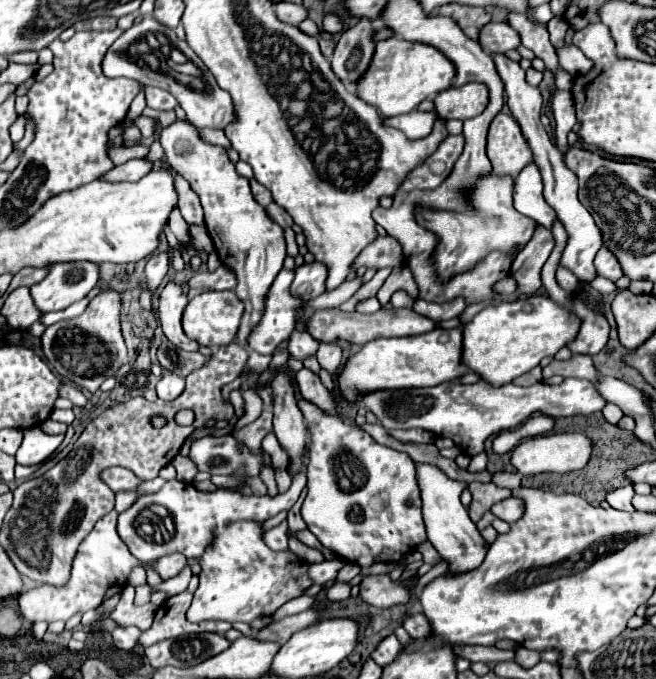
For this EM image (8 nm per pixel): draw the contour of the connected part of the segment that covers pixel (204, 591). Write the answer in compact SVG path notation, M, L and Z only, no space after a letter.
M233 522L215 532L213 544L201 556L199 588L193 594L193 604L187 610L191 622L225 620L225 622L253 622L261 616L271 616L287 600L303 594L311 586L307 578L309 564L295 554L273 552L261 538L259 522Z

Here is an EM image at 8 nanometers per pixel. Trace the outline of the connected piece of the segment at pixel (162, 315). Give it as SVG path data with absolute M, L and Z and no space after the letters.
M169 282L165 286L165 290L161 292L161 300L159 300L159 322L161 322L161 328L167 336L167 340L171 340L177 348L181 350L193 350L197 352L199 350L199 344L189 340L181 328L181 316L183 316L183 310L187 306L187 296L185 292L181 290L181 286Z

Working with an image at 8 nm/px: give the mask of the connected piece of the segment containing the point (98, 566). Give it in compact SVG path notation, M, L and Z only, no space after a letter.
M113 510L107 516L103 516L95 524L95 528L89 532L89 536L79 544L79 550L73 560L71 578L69 578L67 586L57 588L59 602L67 604L67 618L71 618L77 612L83 614L91 608L97 608L101 602L105 602L113 594L119 594L127 586L127 578L129 578L131 570L135 566L143 566L125 548L125 544L121 542L117 530L115 530L115 524L117 524L117 512Z

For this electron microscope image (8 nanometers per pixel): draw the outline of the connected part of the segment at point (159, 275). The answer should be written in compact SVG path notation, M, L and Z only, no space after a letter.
M161 252L149 257L145 265L145 277L147 287L155 290L161 284L170 267L170 256L168 252Z

